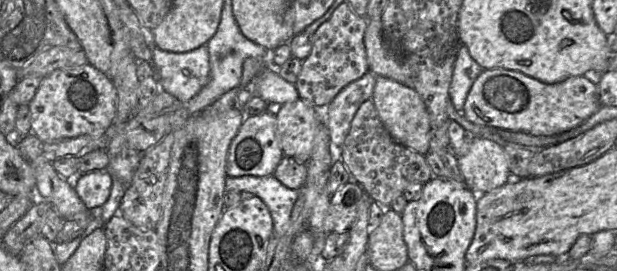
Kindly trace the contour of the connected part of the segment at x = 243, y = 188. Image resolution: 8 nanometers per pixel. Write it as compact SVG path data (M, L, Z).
M242 176L226 179L226 191L250 192L267 205L273 221L273 237L283 237L290 225L293 207L299 191L289 189L275 176Z

